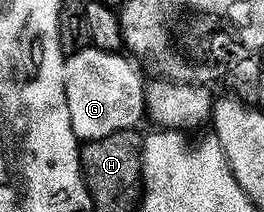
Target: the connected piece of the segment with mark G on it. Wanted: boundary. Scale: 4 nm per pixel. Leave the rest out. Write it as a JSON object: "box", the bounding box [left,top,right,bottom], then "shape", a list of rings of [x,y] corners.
{"box":[65,46,147,142],"shape":[[[92,46],[79,50],[78,52],[72,53],[66,59],[65,62],[65,97],[67,98],[67,110],[71,114],[71,130],[76,134],[78,141],[88,142],[90,140],[98,140],[103,138],[107,134],[115,134],[119,130],[127,130],[128,128],[136,129],[138,127],[137,123],[140,122],[141,116],[146,115],[145,111],[145,89],[147,87],[146,81],[141,81],[141,72],[136,68],[138,65],[134,63],[128,55],[122,54],[121,52],[108,52],[102,48],[94,48]]]}

